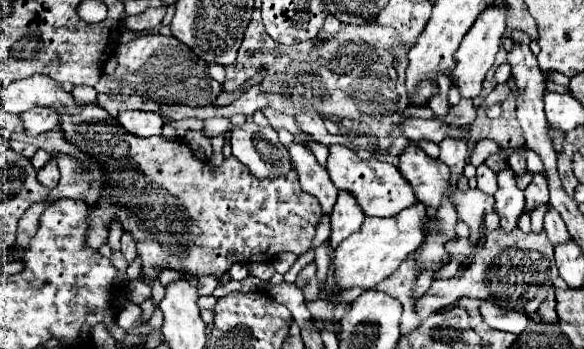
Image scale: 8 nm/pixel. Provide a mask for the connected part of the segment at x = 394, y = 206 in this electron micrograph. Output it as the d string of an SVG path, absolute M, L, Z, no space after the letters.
M340 144L330 146L330 156L328 156L326 168L328 168L328 174L334 182L334 186L338 190L346 190L348 194L352 194L366 216L394 216L400 210L404 210L416 202L414 192L410 190L410 184L406 184L406 180L402 178L402 174L398 172L396 166L378 162L376 158L360 160L356 156L356 152L346 146L340 146Z

